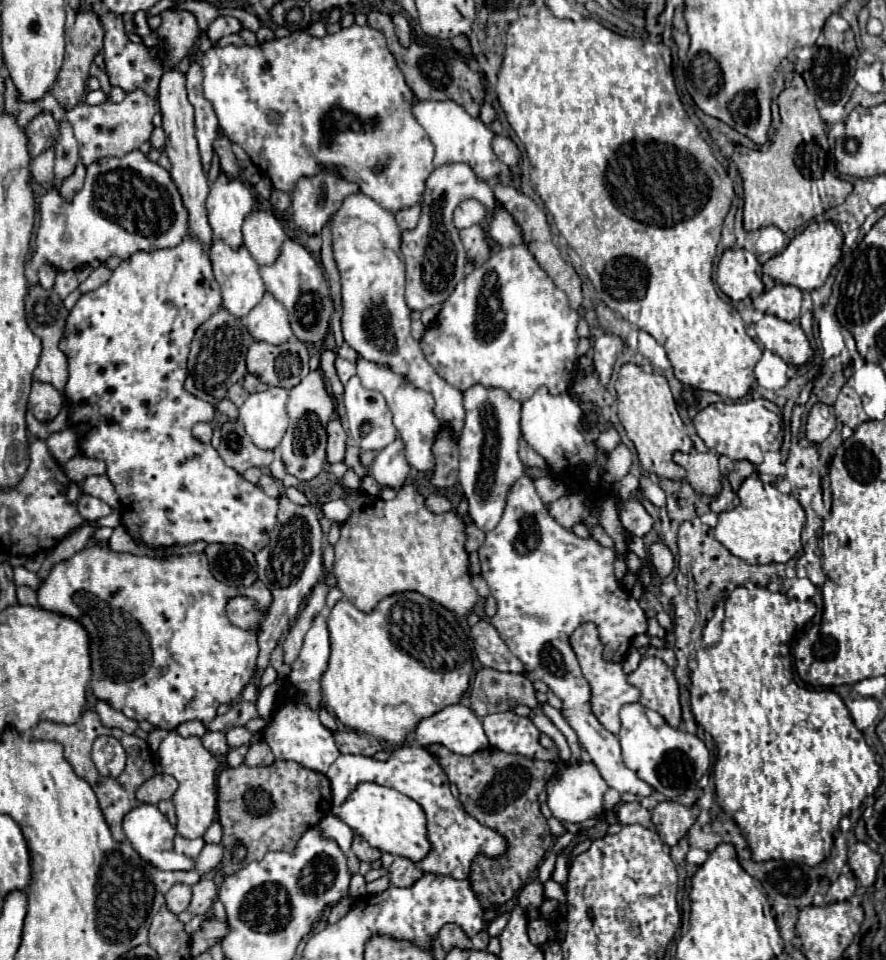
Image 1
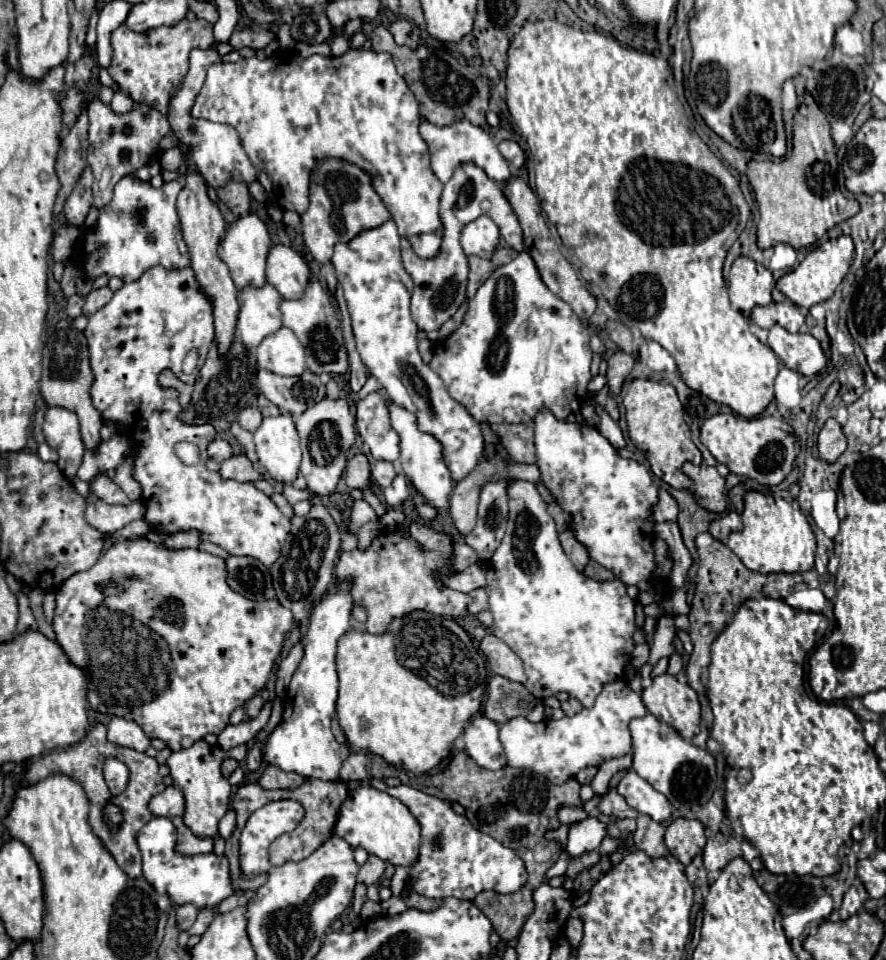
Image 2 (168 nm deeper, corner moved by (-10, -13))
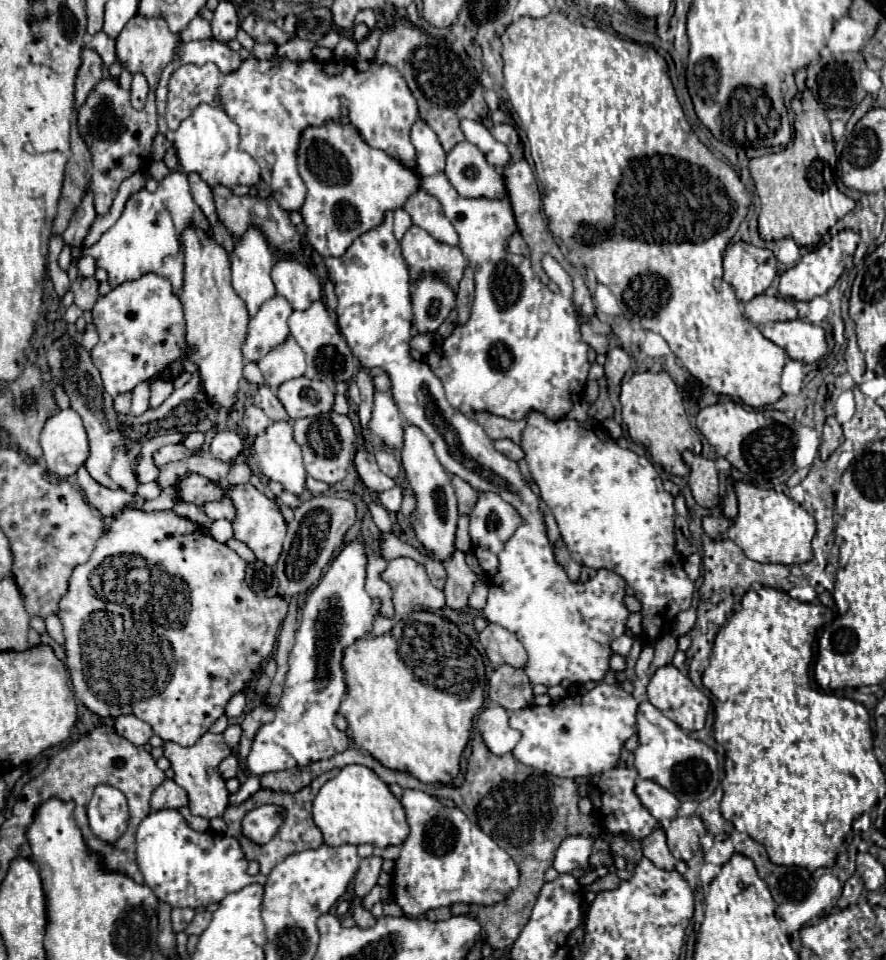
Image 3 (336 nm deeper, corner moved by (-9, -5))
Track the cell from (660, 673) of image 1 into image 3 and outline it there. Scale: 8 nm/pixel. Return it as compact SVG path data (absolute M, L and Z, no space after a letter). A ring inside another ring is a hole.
M665 665L655 671L647 685L647 699L651 705L655 705L663 715L667 715L671 721L675 721L683 731L691 733L697 729L703 729L707 709L709 709L709 699L691 683L687 675L683 675L677 667Z

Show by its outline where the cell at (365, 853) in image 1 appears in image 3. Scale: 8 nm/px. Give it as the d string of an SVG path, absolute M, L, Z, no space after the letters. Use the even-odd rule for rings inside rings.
M379 855L361 859L359 871L355 875L355 895L359 899L363 899L371 891L371 887L377 883L379 873L381 873L381 863L383 863L383 859Z

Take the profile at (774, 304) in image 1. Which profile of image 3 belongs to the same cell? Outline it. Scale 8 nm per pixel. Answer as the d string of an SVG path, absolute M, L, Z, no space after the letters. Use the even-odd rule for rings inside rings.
M757 295L745 303L745 317L755 325L769 321L793 321L797 319L797 309L787 299Z

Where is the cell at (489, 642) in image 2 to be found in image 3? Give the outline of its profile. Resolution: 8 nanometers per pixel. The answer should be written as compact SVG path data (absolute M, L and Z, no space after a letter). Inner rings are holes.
M489 623L479 633L479 643L485 647L485 653L493 665L511 665L517 669L525 667L527 655L523 645L513 633L509 633L501 625Z

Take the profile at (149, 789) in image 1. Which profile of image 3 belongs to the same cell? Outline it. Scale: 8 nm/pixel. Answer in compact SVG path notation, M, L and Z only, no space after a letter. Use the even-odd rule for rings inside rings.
M173 779L163 781L151 795L153 809L179 809L187 805L187 793Z

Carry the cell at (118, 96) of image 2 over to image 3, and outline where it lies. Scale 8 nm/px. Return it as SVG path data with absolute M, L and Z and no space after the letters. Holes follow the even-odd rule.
M139 73L133 75L133 83L131 83L131 105L135 109L141 109L143 107L145 99L147 99L147 91L149 91L149 87L147 87L145 77L139 75Z

